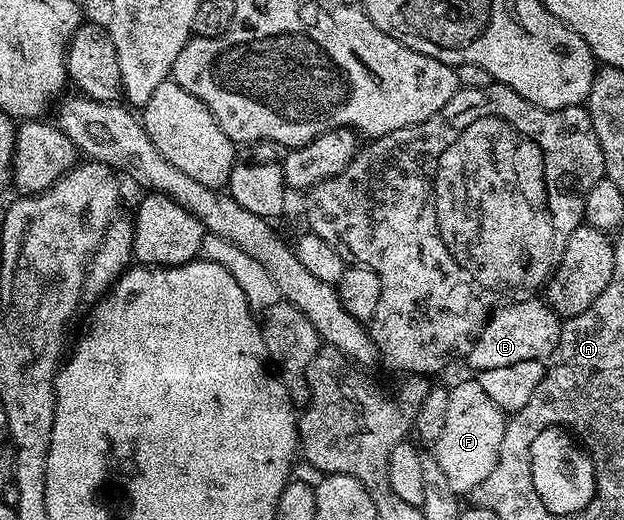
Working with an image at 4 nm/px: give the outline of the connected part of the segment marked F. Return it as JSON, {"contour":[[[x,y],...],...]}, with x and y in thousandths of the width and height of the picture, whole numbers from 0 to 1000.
{"contour":[[[748,727],[739,738],[723,740],[721,775],[715,794],[715,821],[708,842],[696,858],[697,885],[732,950],[755,950],[766,927],[779,927],[785,904],[798,888],[804,858],[804,835],[811,813],[811,794],[766,742],[761,727]]]}

